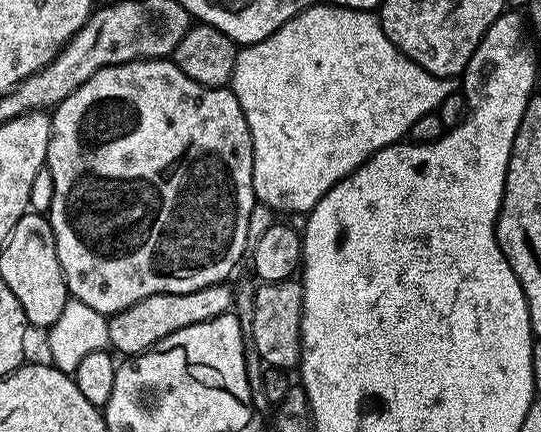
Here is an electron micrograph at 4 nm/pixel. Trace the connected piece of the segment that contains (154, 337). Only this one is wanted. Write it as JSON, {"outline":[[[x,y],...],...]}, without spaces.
{"outline":[[[219,284],[200,288],[196,292],[183,294],[153,294],[136,304],[132,308],[124,308],[124,312],[113,315],[108,322],[108,336],[110,346],[118,349],[122,356],[143,354],[150,350],[157,342],[164,340],[164,336],[172,336],[180,328],[188,328],[190,324],[200,324],[204,320],[212,320],[221,314],[231,313],[234,306],[235,291],[229,285]]]}

